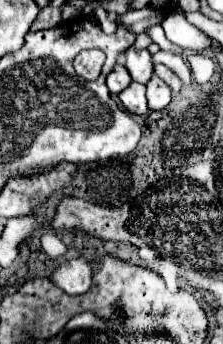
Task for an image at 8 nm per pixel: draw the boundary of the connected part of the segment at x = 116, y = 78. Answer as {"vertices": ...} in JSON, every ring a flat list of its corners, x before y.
{"vertices":[[116,64,116,68,108,74,108,80,106,80,112,96,118,96,122,90,126,90,130,86,130,82,132,82,132,78,130,78,126,66,122,66,122,64]]}

